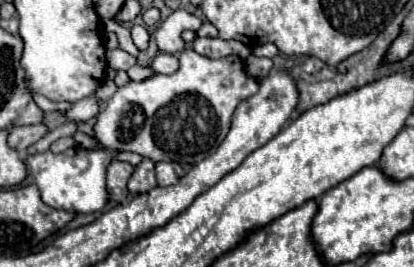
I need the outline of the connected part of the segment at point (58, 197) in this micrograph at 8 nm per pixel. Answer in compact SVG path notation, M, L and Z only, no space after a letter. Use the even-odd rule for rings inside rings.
M72 147L66 149L64 153L38 153L30 155L26 159L30 173L40 189L42 201L54 209L64 209L72 213L94 213L100 211L108 199L106 193L106 167L114 159L112 151L106 149L82 149L82 147Z

